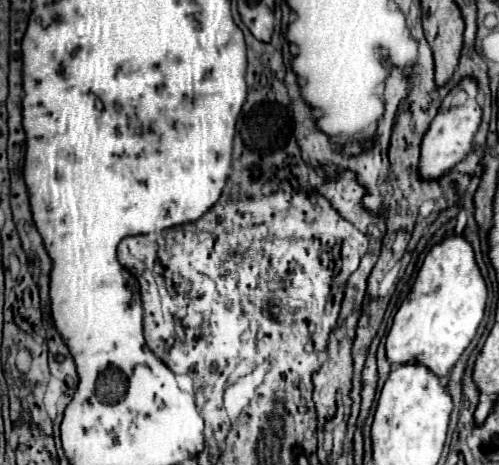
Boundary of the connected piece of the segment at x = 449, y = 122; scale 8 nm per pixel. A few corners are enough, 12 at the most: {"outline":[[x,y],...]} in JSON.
{"outline":[[478,84],[456,88],[462,106],[446,106],[422,140],[420,174],[440,178],[466,158],[480,126]]}

